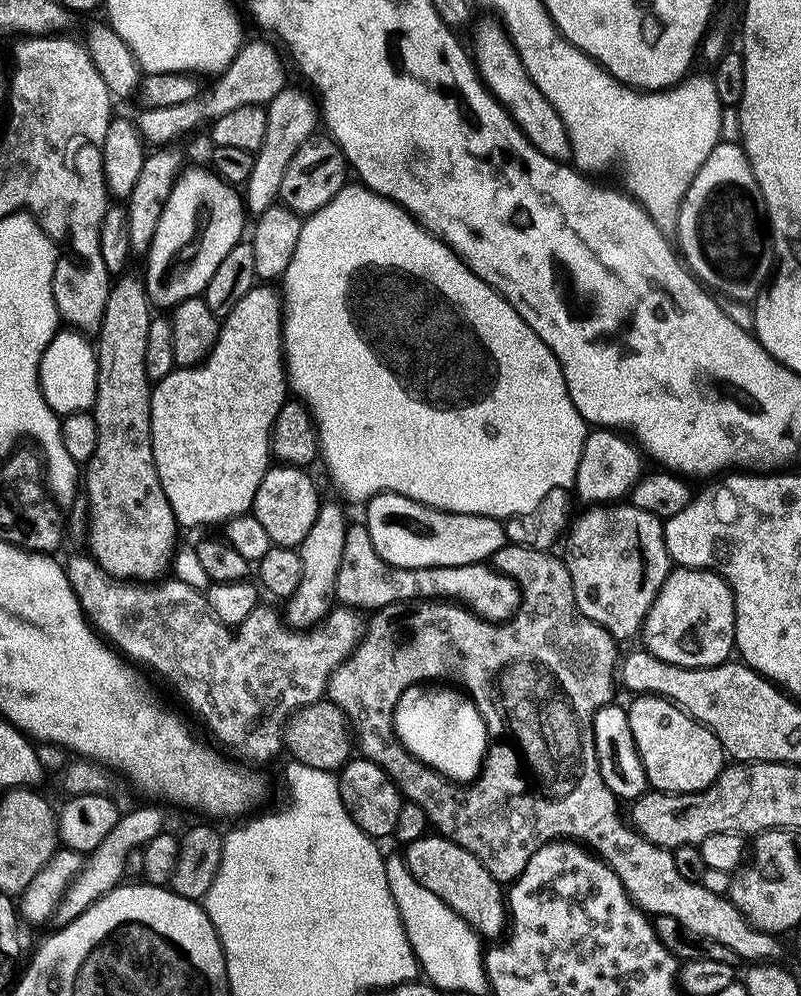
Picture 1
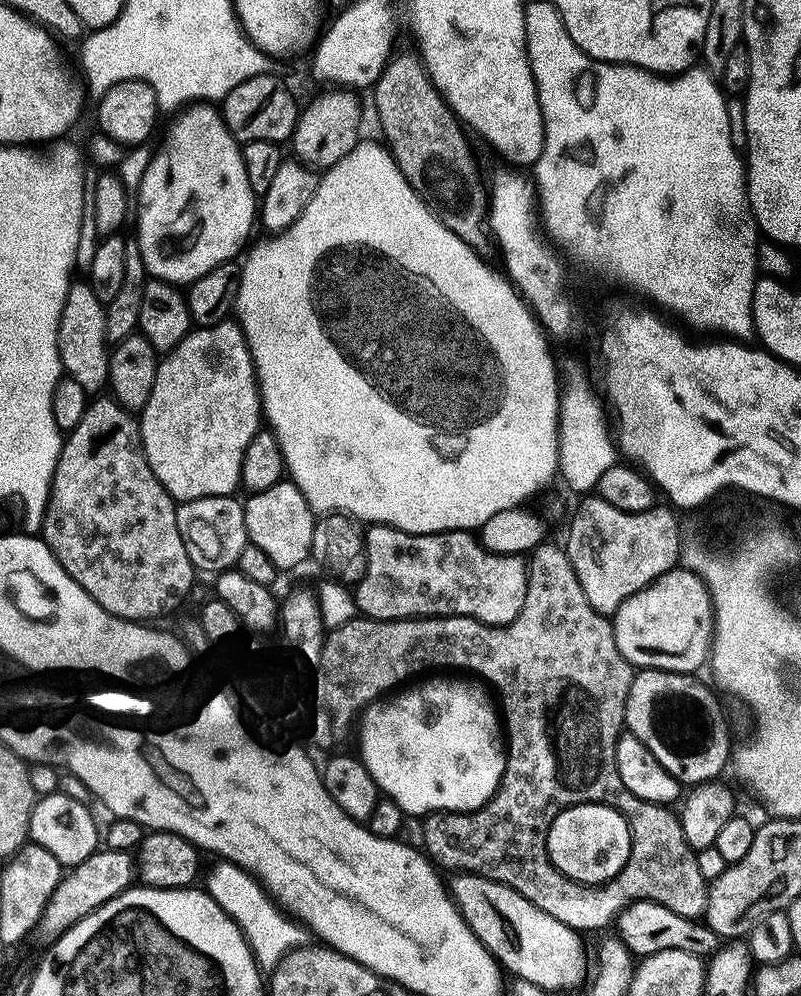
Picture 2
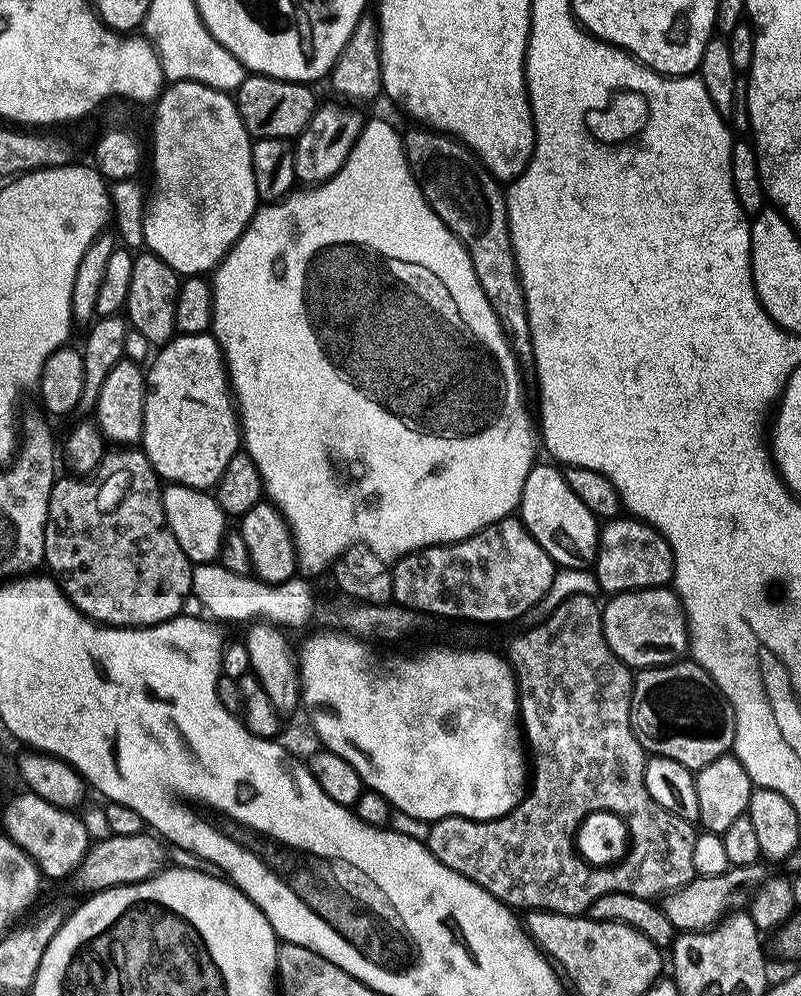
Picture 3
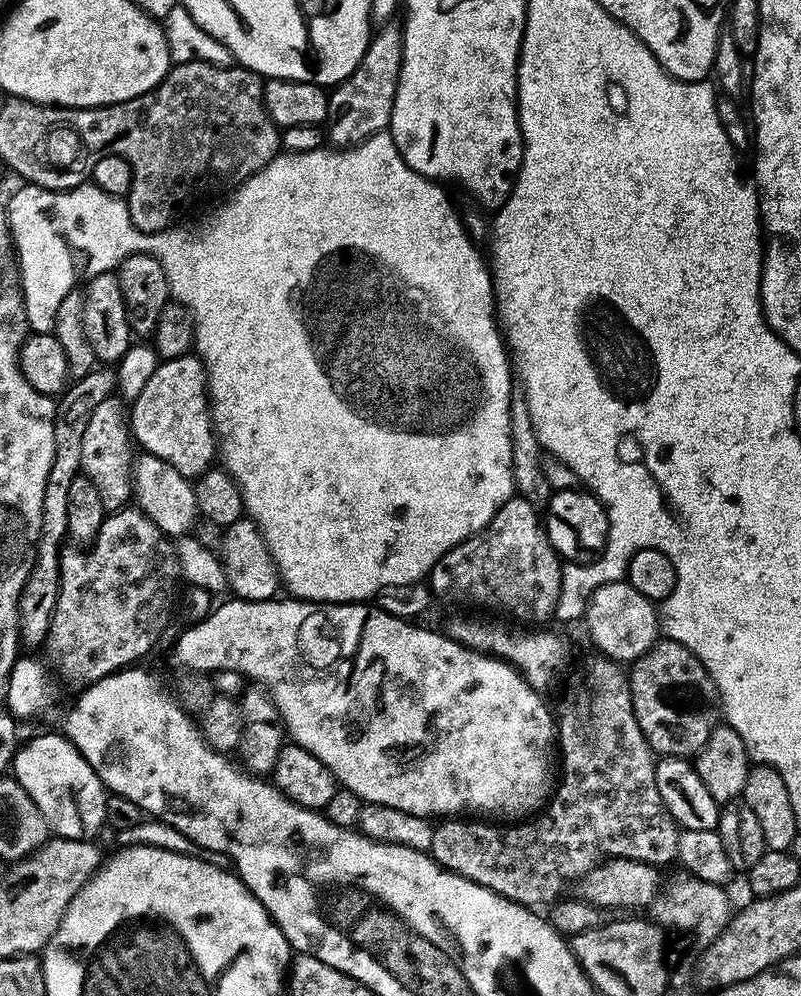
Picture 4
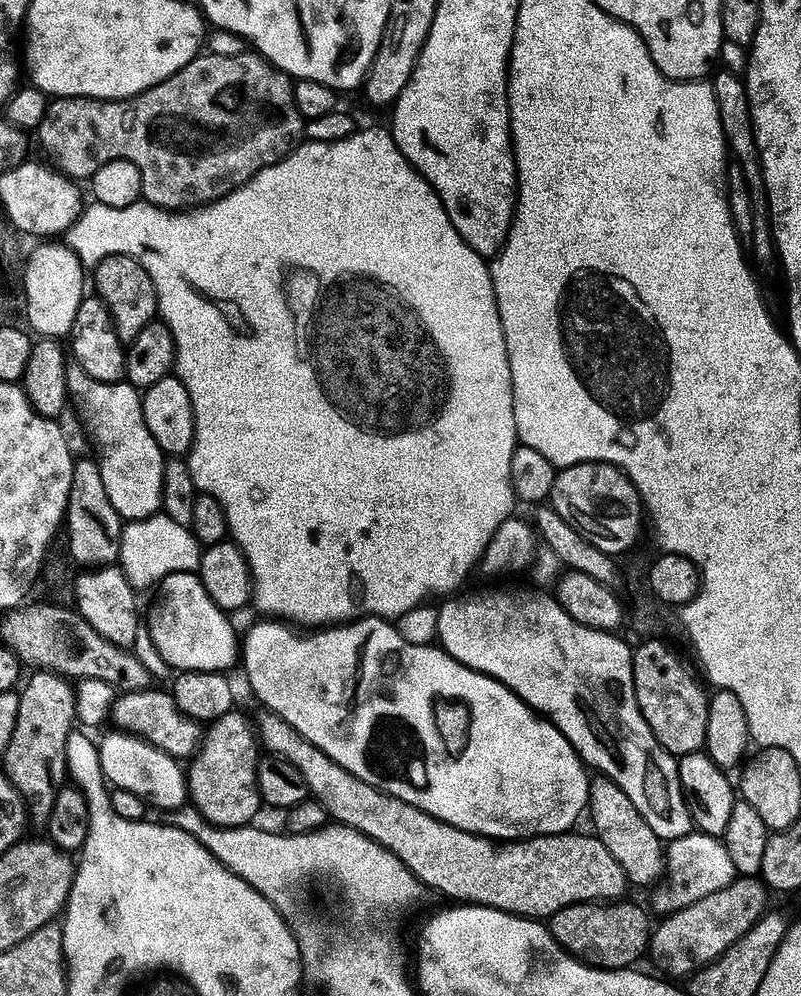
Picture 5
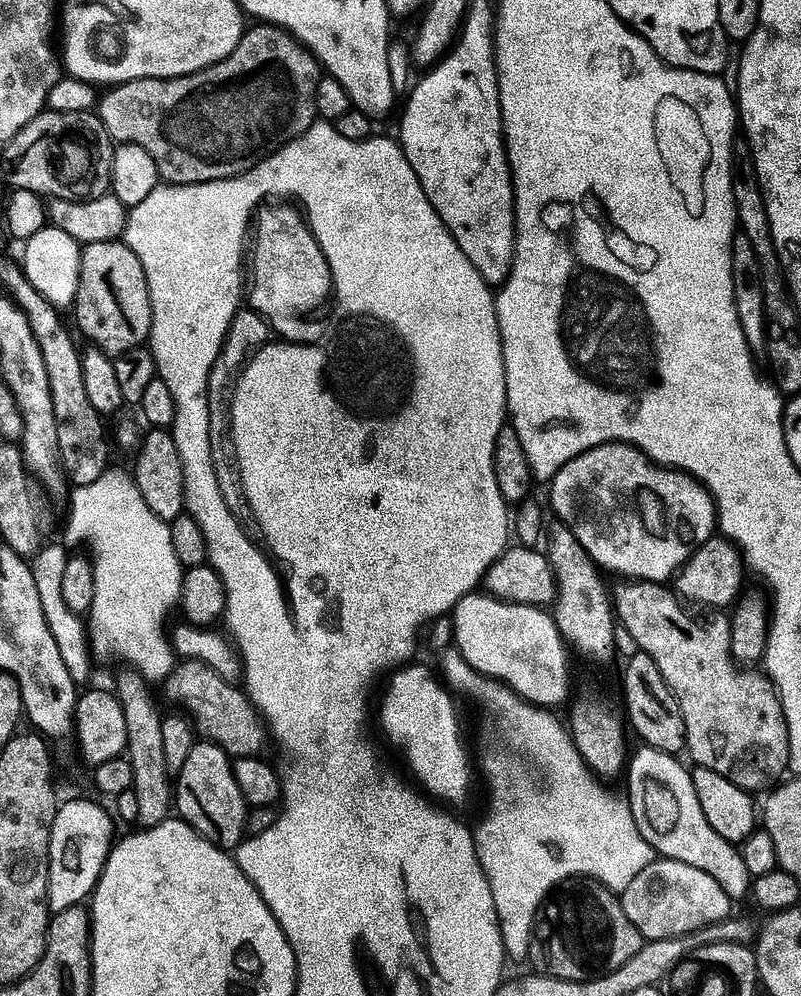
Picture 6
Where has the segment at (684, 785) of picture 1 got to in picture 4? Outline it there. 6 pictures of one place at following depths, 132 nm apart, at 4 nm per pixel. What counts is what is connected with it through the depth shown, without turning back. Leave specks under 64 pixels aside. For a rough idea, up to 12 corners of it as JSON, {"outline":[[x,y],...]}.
{"outline":[[686,646],[631,665],[632,708],[656,756],[698,757],[720,694]]}

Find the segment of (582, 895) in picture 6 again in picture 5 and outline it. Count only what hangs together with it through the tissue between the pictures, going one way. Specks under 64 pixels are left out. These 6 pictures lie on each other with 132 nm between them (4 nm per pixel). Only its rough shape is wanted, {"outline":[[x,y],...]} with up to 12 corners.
{"outline":[[629,902],[575,904],[552,937],[593,968],[632,968],[650,948],[649,913]]}

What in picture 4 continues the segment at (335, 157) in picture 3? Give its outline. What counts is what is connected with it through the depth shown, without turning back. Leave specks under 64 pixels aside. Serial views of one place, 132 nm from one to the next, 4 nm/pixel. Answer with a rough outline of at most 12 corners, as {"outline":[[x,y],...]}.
{"outline":[[385,24],[328,97],[340,150],[389,131],[404,29]]}

